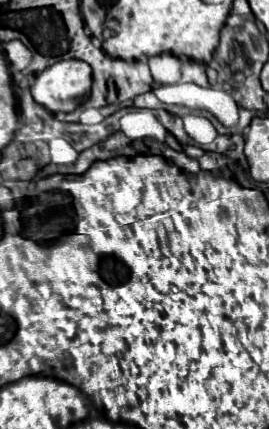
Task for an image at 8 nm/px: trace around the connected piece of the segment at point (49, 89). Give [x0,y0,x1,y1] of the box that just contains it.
[32,59,92,111]

